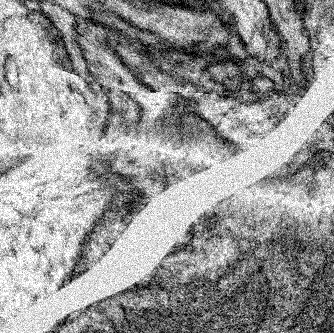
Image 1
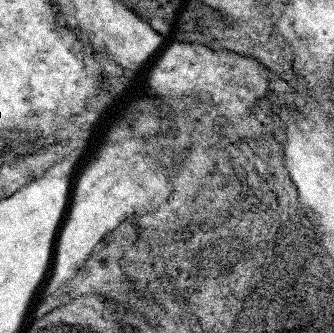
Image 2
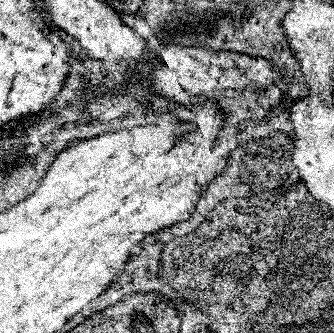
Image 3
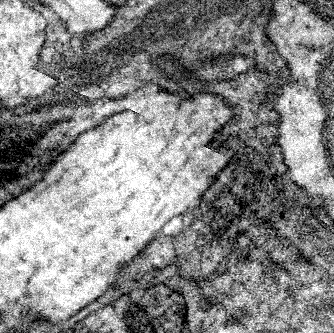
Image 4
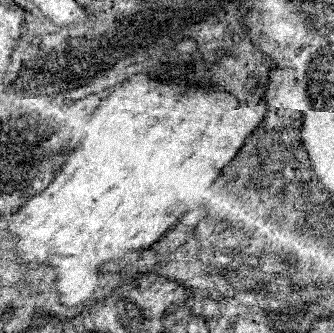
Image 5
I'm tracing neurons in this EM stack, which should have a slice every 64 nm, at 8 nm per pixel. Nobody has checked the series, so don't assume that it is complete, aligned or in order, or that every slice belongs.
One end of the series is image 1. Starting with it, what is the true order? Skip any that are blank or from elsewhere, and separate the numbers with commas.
1, 2, 3, 4, 5

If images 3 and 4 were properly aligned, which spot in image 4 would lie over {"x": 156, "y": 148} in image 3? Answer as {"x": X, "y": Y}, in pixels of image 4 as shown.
{"x": 159, "y": 144}

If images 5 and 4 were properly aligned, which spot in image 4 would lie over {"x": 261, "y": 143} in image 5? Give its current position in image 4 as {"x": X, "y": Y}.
{"x": 232, "y": 138}

